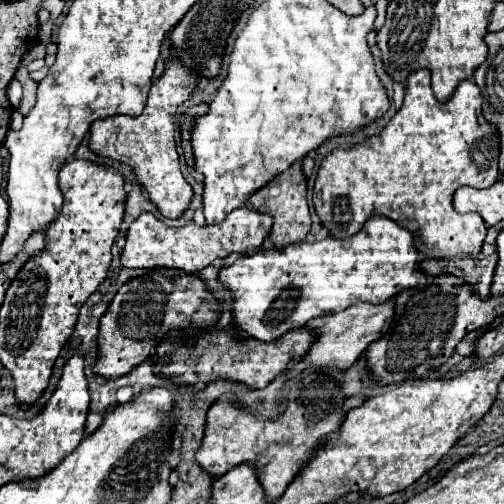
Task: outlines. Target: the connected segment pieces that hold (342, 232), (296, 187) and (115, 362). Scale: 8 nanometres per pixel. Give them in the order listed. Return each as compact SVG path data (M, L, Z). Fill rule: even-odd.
M426 69L412 73L412 77L408 77L404 105L392 117L382 135L372 137L366 143L356 145L352 149L334 151L322 161L314 185L314 207L320 217L320 223L328 229L332 237L346 239L356 235L370 217L382 215L408 229L414 235L416 251L428 255L428 259L462 259L464 255L480 253L486 237L484 219L476 213L462 215L452 209L452 195L458 187L468 185L476 189L486 189L494 185L498 179L498 133L484 119L480 119L478 123L478 111L482 111L482 97L474 81L462 81L452 99L440 103L432 93L430 73ZM406 205L414 207L412 219L402 215L402 207Z
M300 161L296 165L292 165L288 171L280 173L280 177L276 177L276 181L272 181L270 185L266 185L264 189L256 191L250 197L250 205L258 211L258 213L268 213L274 219L274 227L270 233L270 239L274 243L276 249L284 249L288 245L294 243L302 243L306 239L306 235L310 233L310 211L308 211L308 199L306 199L306 177L302 173L302 165Z
M152 271L150 275L136 277L120 287L106 315L100 319L98 361L92 371L104 379L128 375L134 367L144 363L150 357L150 351L172 331L204 331L216 325L218 315L218 301L212 299L200 277L176 271Z

